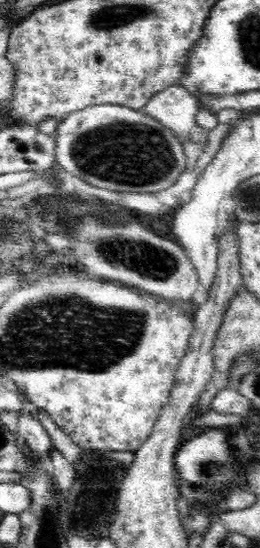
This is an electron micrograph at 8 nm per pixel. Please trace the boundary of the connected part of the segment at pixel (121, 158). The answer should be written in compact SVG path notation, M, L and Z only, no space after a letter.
M91 105L67 114L56 129L56 169L96 188L129 193L161 192L186 171L183 144L176 134L142 110L123 105Z

